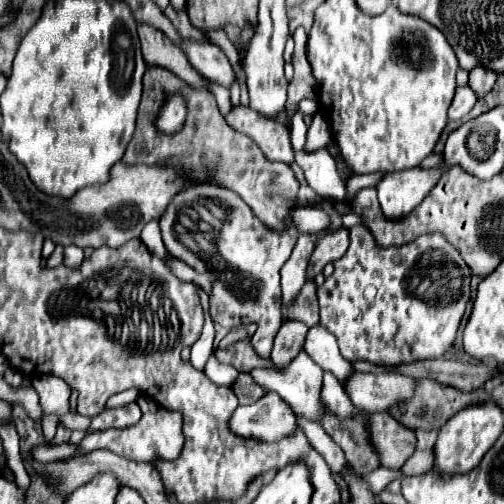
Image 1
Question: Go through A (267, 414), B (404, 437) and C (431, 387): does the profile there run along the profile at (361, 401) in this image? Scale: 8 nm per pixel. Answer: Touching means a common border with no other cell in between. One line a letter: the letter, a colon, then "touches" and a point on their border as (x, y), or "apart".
A: apart
B: touches (377, 412)
C: touches (404, 399)

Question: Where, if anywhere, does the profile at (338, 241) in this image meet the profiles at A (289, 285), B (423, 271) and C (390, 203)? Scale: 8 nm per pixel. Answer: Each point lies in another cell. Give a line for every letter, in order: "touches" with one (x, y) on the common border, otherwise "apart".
A: touches (308, 262)
B: touches (347, 247)
C: apart

